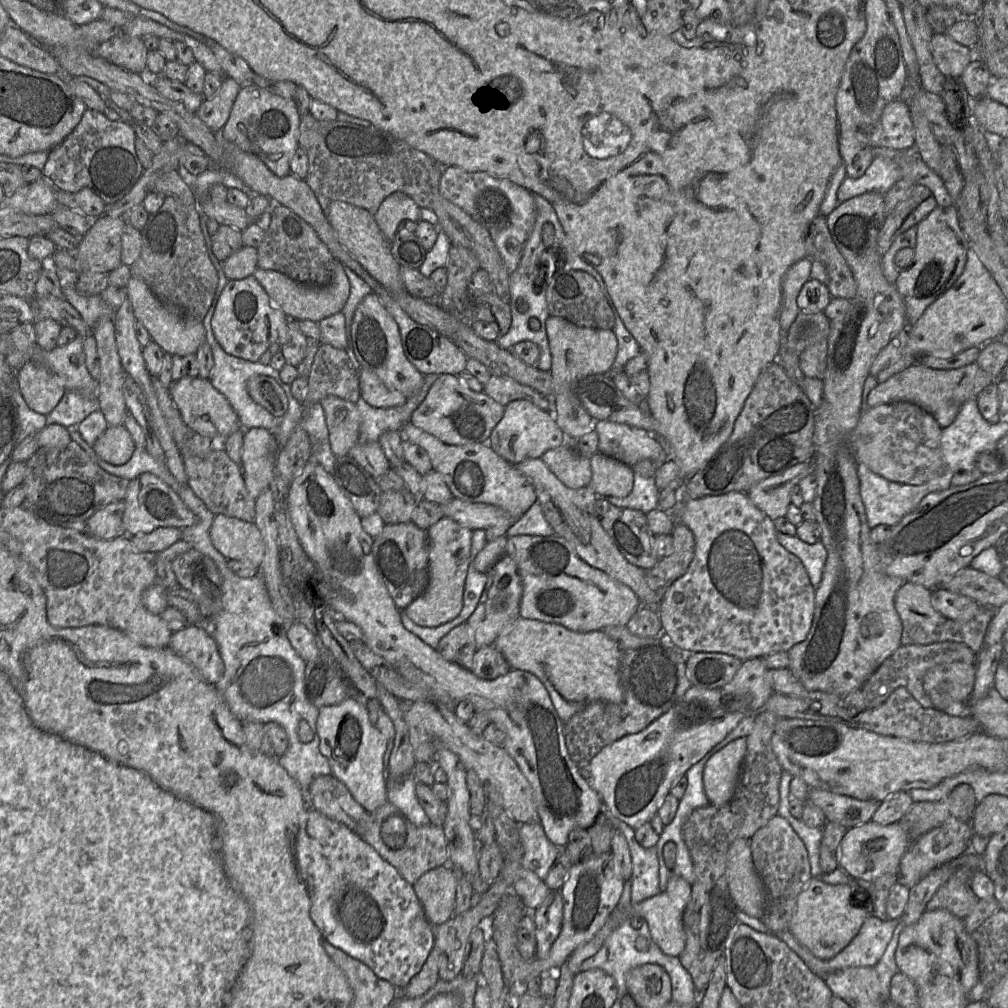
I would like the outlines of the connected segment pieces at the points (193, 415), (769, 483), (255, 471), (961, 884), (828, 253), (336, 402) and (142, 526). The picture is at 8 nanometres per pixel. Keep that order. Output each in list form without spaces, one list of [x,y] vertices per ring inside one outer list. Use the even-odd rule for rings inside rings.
[[[186,376],[174,382],[168,391],[183,422],[192,432],[221,441],[242,428],[227,398],[211,384],[209,379]]]
[[[814,457],[796,464],[782,474],[760,481],[747,492],[750,501],[772,520],[785,517],[790,503],[791,490],[799,481],[815,470]]]
[[[264,428],[244,430],[242,475],[251,498],[256,499],[274,477],[279,444],[272,431]]]
[[[972,868],[957,869],[927,902],[925,911],[944,909],[958,918],[967,917],[979,901],[969,884],[972,871]]]
[[[818,215],[812,221],[806,236],[806,250],[807,257],[824,265],[829,277],[827,287],[831,297],[852,300],[856,295],[856,282],[832,239],[825,216]]]
[[[327,396],[320,404],[325,413],[331,451],[336,457],[349,455],[360,434],[361,416],[355,403]]]
[[[146,472],[130,480],[123,501],[126,505],[123,524],[129,536],[147,534],[159,527],[185,528],[197,522],[197,517],[180,496],[166,482],[152,473]]]

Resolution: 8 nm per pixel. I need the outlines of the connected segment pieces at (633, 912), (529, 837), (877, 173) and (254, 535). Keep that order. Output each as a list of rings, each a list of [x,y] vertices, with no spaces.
[[[673,876],[669,879],[666,890],[660,894],[637,904],[632,904],[627,909],[616,908],[596,935],[590,941],[579,946],[571,954],[567,960],[568,968],[574,974],[578,973],[582,962],[596,954],[611,933],[625,920],[631,919],[633,916],[640,916],[646,920],[653,942],[664,954],[678,957],[684,950],[686,943],[683,914],[690,900],[691,889],[691,885],[685,879]]]
[[[539,821],[520,824],[519,835],[524,848],[522,867],[544,880],[563,848],[550,842]]]
[[[915,145],[896,153],[895,159],[884,156],[874,157],[870,166],[860,178],[854,179],[847,176],[843,180],[837,191],[837,199],[839,203],[841,203],[870,191],[885,194],[900,178],[908,178],[915,184],[921,184],[929,188],[936,199],[937,206],[949,206],[954,204],[943,180],[924,163]]]
[[[217,514],[210,528],[210,538],[226,559],[245,560],[261,566],[264,544],[255,523]]]

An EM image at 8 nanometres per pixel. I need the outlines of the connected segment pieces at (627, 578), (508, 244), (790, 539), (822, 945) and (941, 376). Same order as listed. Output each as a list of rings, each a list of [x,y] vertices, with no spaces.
[[[541,458],[526,459],[515,466],[531,480],[536,501],[540,503],[544,517],[555,534],[572,543],[579,557],[586,563],[630,587],[639,598],[642,607],[654,608],[659,612],[662,599],[649,587],[646,570],[627,561],[597,518],[594,508],[597,494],[589,487],[571,489],[565,486]]]
[[[455,166],[442,171],[439,192],[487,229],[508,273],[514,272],[536,220],[532,193],[508,179],[493,177],[485,172],[467,172]]]
[[[777,532],[777,539],[787,551],[801,560],[811,584],[814,588],[817,588],[822,580],[827,558],[827,551],[823,543],[819,540],[814,544],[808,544],[797,536],[790,536],[779,532]]]
[[[812,877],[797,898],[788,930],[814,956],[828,960],[850,943],[867,917],[862,891],[852,891],[848,884],[830,885]]]
[[[976,362],[957,369],[933,369],[914,363],[879,383],[868,395],[868,406],[876,407],[889,402],[908,401],[917,404],[936,419],[941,428],[949,426],[961,406],[968,400],[977,398],[991,382],[992,377]]]

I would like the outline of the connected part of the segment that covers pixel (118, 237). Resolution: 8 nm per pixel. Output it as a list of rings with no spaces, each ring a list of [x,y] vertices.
[[[102,215],[91,221],[88,232],[74,252],[77,270],[110,273],[122,264],[125,217]]]

